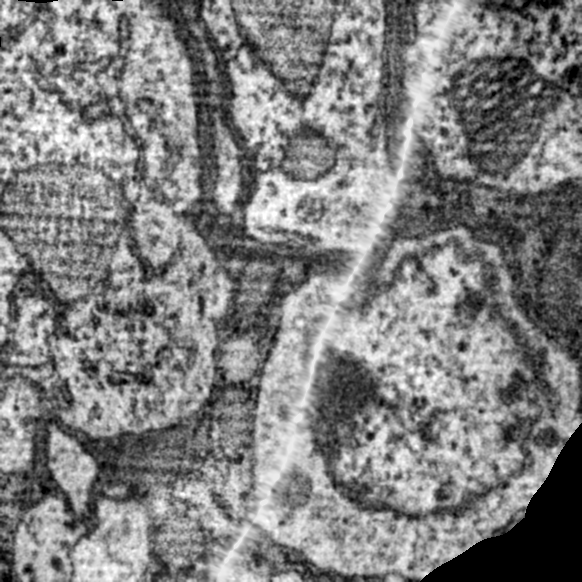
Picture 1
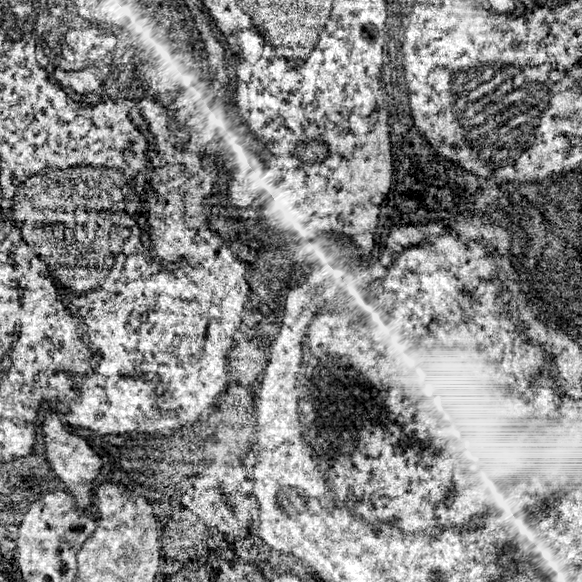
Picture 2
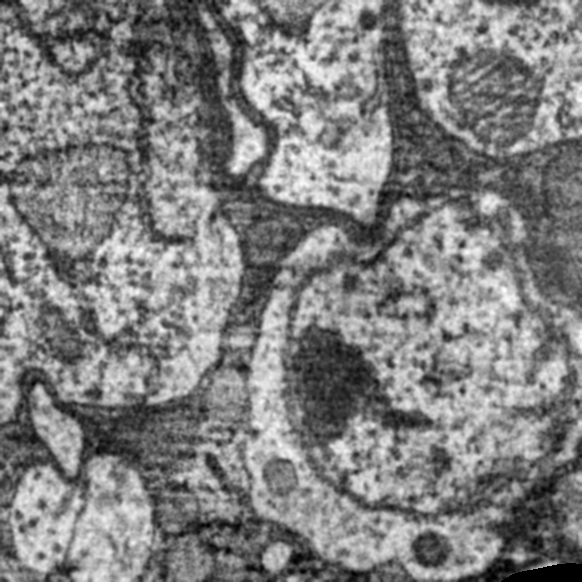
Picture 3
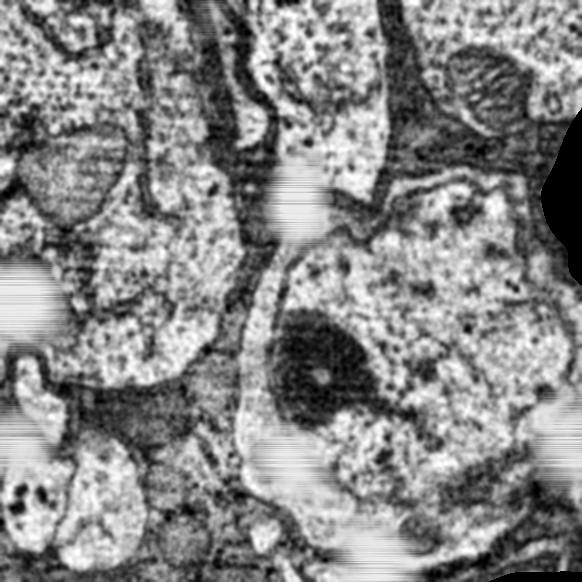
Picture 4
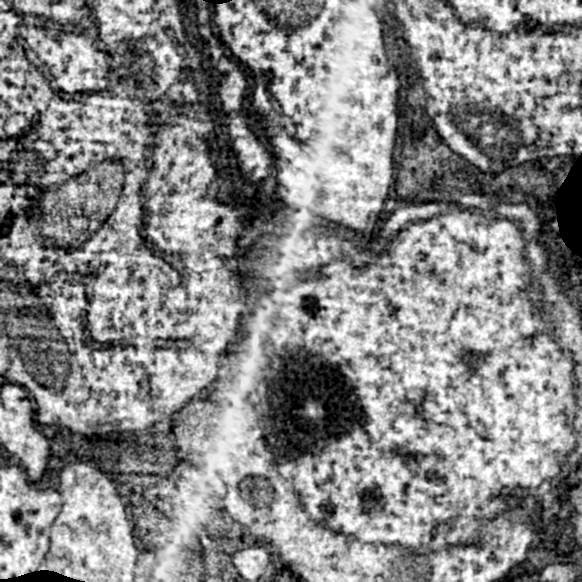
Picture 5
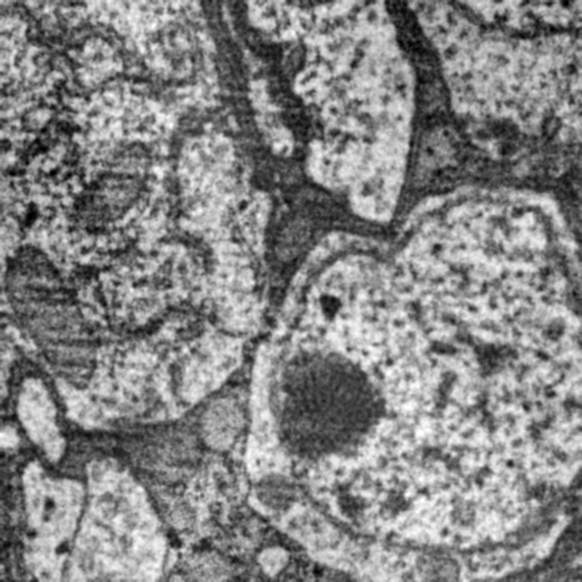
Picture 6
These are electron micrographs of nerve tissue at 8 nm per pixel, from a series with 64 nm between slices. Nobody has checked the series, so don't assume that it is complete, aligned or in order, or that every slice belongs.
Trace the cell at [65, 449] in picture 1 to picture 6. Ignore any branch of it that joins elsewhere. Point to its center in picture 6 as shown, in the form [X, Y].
[36, 409]

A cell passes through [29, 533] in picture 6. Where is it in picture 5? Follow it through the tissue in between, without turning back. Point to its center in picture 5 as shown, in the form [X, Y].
[21, 517]

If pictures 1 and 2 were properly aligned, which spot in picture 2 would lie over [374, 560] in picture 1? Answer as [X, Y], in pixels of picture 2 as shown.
[376, 571]

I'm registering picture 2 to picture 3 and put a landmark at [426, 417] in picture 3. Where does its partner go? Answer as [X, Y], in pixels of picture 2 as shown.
[435, 443]

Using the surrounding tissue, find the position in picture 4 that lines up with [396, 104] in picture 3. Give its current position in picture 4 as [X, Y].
[391, 89]

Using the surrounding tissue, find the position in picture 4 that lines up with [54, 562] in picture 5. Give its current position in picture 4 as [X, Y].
[69, 522]

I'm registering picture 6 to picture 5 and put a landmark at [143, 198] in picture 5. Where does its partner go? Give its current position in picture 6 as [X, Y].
[162, 191]

